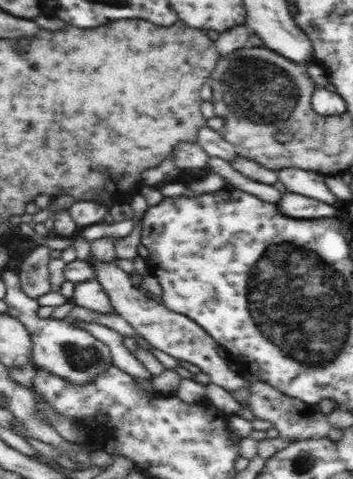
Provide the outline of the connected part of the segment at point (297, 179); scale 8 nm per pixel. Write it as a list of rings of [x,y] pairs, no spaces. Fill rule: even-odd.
[[[290,167],[290,169],[278,171],[278,179],[292,193],[300,193],[300,195],[316,199],[322,203],[328,203],[328,205],[334,205],[337,201],[334,193],[326,187],[324,175],[316,175],[312,171],[308,173],[308,171]]]

